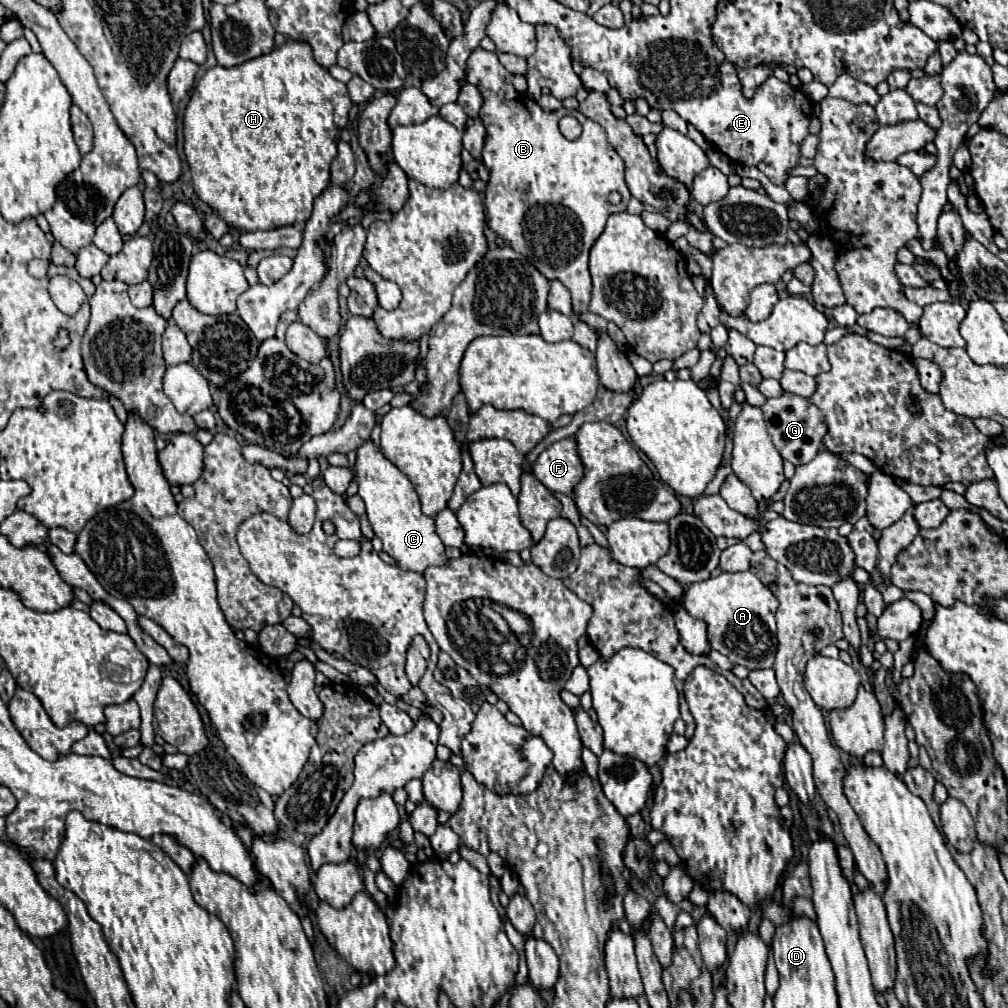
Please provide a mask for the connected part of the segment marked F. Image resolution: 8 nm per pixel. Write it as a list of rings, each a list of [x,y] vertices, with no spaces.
[[[566,438],[550,444],[534,462],[532,474],[548,490],[570,494],[584,476],[584,466],[576,452],[576,440]]]

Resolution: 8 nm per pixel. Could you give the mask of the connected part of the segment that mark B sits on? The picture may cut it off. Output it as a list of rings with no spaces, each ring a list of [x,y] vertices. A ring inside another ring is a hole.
[[[474,50],[468,58],[466,80],[474,84],[484,98],[480,118],[488,132],[482,150],[482,162],[490,172],[490,182],[484,192],[488,226],[502,236],[510,248],[530,258],[548,280],[558,278],[572,294],[574,312],[584,312],[592,290],[588,252],[604,232],[608,216],[626,210],[630,200],[622,160],[606,142],[602,126],[578,110],[560,108],[556,112],[544,112],[534,100],[524,100],[528,96],[514,90],[510,82],[512,74],[500,64],[496,52]],[[562,116],[580,120],[584,132],[576,142],[568,142],[560,134],[558,120]],[[612,190],[622,194],[618,206],[608,202]]]

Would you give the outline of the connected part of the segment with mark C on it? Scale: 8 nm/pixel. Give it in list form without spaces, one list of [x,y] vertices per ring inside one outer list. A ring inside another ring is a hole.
[[[366,440],[360,448],[356,448],[356,462],[352,468],[354,482],[358,484],[358,496],[366,504],[366,514],[370,520],[370,526],[374,534],[382,540],[384,552],[390,554],[400,568],[424,572],[426,566],[444,566],[444,544],[434,532],[434,518],[426,516],[420,510],[418,494],[414,492],[412,482],[408,476],[390,462],[378,444],[372,440]]]

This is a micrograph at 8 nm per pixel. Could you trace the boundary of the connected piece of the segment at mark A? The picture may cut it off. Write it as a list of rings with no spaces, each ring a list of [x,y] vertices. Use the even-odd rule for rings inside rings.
[[[720,572],[716,576],[710,576],[708,580],[690,584],[686,588],[686,596],[684,596],[684,608],[688,610],[690,616],[700,618],[708,624],[708,640],[712,644],[714,650],[718,650],[720,654],[728,656],[734,664],[742,664],[748,670],[754,668],[772,668],[774,664],[774,654],[776,654],[776,610],[778,610],[778,600],[776,596],[770,592],[770,588],[766,584],[760,582],[760,578],[756,574],[748,572]]]

